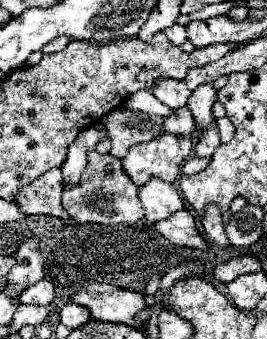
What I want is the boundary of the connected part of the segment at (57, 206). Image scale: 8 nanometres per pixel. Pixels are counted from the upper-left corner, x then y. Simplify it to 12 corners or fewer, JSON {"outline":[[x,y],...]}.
{"outline":[[55,166],[17,194],[27,215],[68,220]]}

